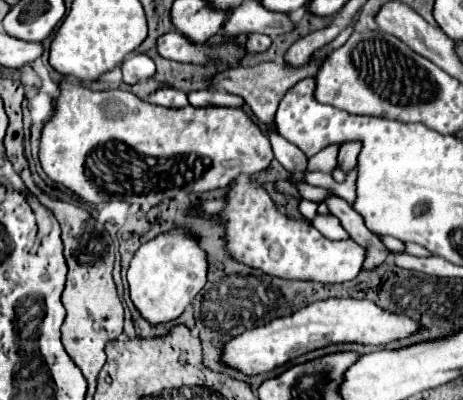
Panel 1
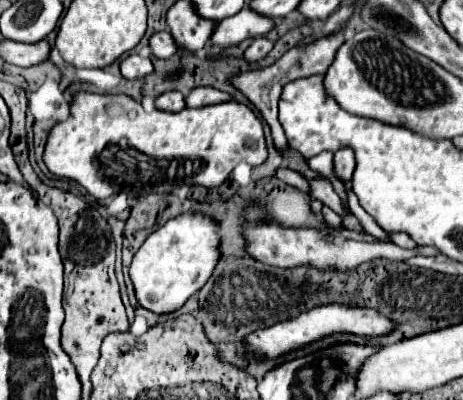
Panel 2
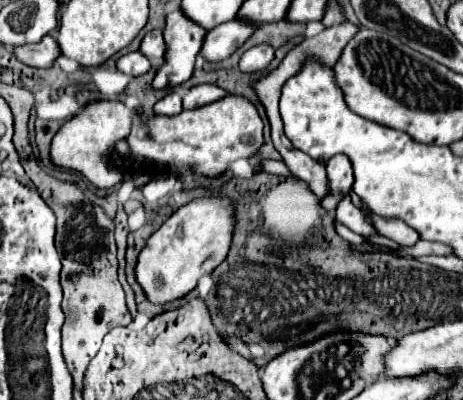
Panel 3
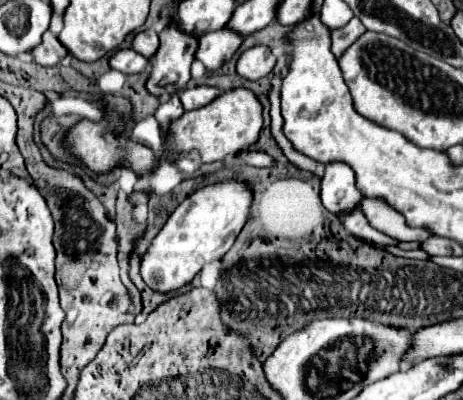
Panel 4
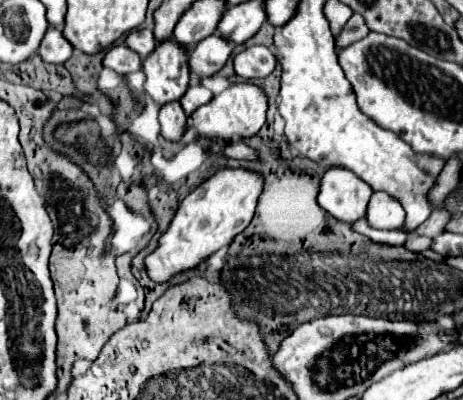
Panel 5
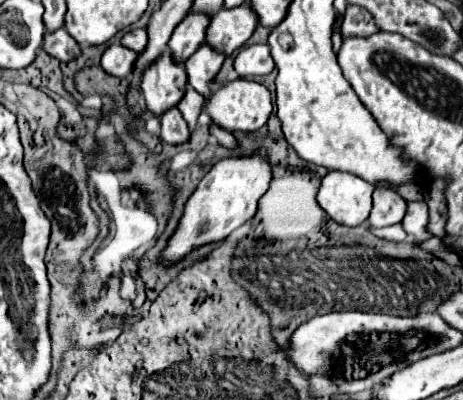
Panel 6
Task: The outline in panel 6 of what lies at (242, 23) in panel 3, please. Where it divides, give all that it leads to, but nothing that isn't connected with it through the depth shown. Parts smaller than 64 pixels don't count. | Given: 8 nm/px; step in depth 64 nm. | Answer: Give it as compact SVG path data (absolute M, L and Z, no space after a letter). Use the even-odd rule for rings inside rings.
M202 42L202 46L184 62L188 72L188 82L194 86L196 92L204 94L206 98L210 96L208 82L218 74L224 58L226 58L224 52L218 52L208 42Z

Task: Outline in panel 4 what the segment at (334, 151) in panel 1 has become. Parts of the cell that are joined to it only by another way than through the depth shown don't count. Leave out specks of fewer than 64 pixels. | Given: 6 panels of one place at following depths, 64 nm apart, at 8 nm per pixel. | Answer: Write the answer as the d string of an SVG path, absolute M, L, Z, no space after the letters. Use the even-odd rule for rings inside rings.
M352 210L352 212L342 212L336 214L340 218L340 222L344 224L344 228L354 234L354 236L362 236L366 240L372 240L376 244L398 244L394 238L388 238L386 234L378 232L376 228L372 228L366 220L366 216L362 214L362 210Z

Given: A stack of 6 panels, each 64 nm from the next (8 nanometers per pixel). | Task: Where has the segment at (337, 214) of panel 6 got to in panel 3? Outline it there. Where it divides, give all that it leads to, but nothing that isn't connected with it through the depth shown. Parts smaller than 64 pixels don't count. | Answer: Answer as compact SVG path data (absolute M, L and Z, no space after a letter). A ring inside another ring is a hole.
M338 154L338 156L332 156L332 160L328 160L326 172L328 172L328 176L330 176L332 194L328 194L324 200L320 201L320 204L324 210L334 212L336 206L338 206L338 202L342 200L342 196L348 194L350 188L352 188L352 182L354 182L352 164L350 164L348 156Z

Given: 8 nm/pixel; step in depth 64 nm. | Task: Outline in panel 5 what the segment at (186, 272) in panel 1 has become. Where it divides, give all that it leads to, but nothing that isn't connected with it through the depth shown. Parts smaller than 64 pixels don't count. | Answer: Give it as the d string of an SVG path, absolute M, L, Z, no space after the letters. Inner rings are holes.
M220 170L196 190L192 190L178 206L168 230L160 236L158 248L152 250L144 264L152 282L170 282L186 270L198 268L208 256L230 244L252 220L258 196L262 192L262 176L250 170Z

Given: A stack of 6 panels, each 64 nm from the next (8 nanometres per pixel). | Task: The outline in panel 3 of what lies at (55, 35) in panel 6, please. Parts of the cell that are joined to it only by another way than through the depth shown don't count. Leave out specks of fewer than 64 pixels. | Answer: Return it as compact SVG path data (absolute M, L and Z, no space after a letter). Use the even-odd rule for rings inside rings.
M44 36L38 44L28 44L28 46L24 44L24 46L12 48L12 54L16 56L16 60L32 68L48 68L56 60L60 50L52 36Z

